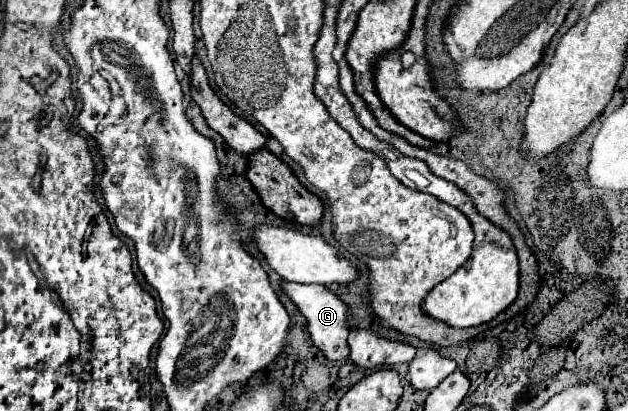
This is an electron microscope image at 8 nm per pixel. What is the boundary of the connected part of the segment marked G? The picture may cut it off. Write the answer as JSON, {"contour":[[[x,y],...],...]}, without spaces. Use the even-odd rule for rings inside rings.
{"contour":[[[283,282],[283,290],[289,294],[289,298],[297,304],[301,314],[307,318],[307,328],[311,332],[313,344],[325,352],[325,356],[333,362],[345,360],[349,356],[349,344],[347,336],[351,332],[349,326],[349,304],[345,304],[335,292],[331,292],[327,286],[321,284],[295,284],[295,282]]]}

